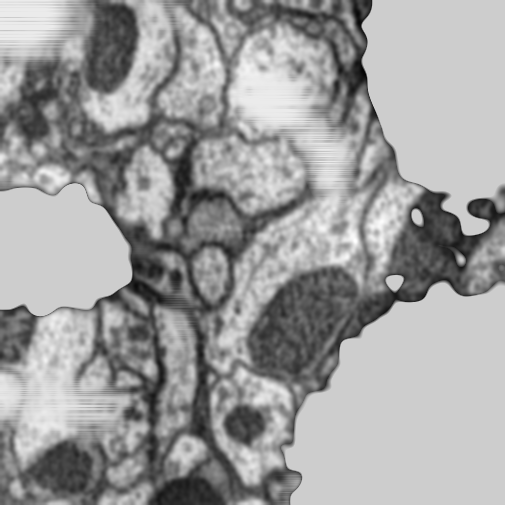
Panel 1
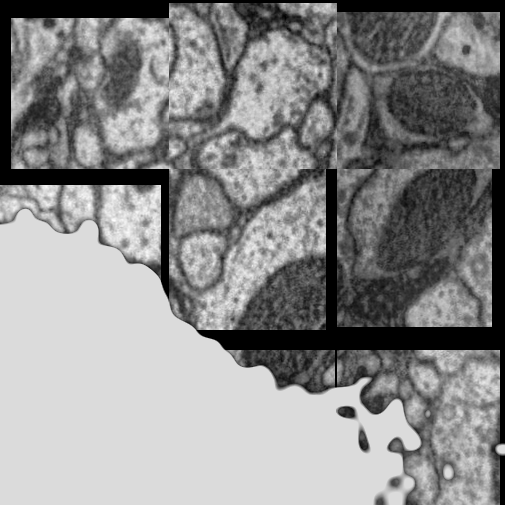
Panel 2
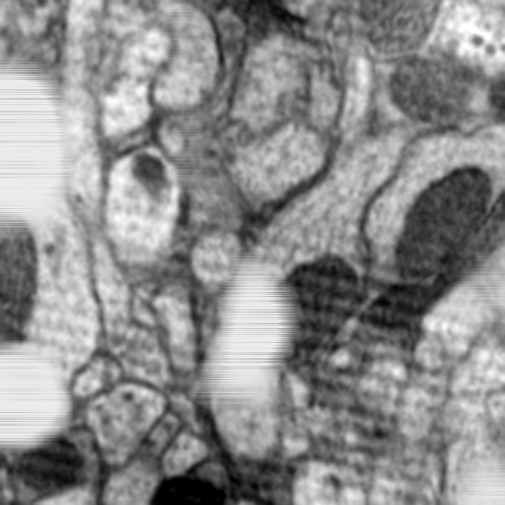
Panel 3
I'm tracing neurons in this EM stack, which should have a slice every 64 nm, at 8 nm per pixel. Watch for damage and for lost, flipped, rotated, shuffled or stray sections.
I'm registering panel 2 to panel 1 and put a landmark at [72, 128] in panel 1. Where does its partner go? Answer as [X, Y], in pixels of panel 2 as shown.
[82, 146]

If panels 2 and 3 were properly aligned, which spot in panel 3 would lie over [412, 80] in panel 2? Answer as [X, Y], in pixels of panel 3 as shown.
[418, 68]

